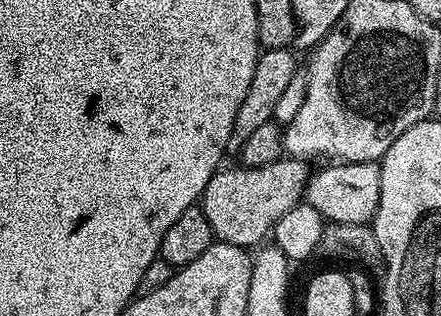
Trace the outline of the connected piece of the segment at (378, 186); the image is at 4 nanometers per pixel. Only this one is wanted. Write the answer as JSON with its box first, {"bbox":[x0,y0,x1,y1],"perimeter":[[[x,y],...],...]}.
{"bbox":[306,161,382,225],"perimeter":[[[377,161],[332,162],[321,172],[313,171],[308,179],[306,203],[314,206],[325,221],[334,224],[371,225],[378,210],[378,198],[382,194],[382,174]]]}

